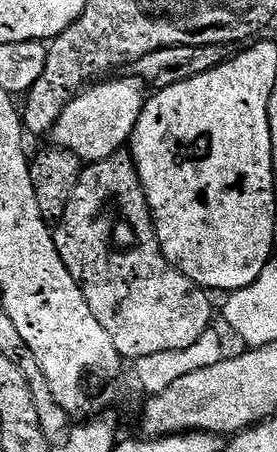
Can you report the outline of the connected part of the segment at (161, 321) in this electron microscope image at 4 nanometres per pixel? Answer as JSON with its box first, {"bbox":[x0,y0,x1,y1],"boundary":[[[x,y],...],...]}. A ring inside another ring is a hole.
{"bbox":[53,154,211,362],"boundary":[[[115,154],[107,160],[96,160],[87,163],[78,175],[78,184],[72,190],[70,200],[62,217],[53,225],[56,250],[68,266],[72,278],[80,286],[88,306],[92,306],[92,314],[96,314],[96,322],[108,330],[108,338],[112,338],[112,346],[119,357],[133,362],[148,354],[164,354],[172,350],[188,350],[200,334],[211,331],[210,300],[207,289],[201,288],[192,278],[188,278],[180,270],[176,270],[164,258],[162,248],[158,244],[158,236],[154,233],[150,218],[150,207],[146,196],[142,193],[142,183],[138,181],[138,172],[134,168],[134,158],[129,154]],[[109,200],[115,200],[130,215],[130,224],[138,235],[138,245],[131,252],[113,252],[110,249],[110,236],[106,233],[106,220],[98,216],[102,207]]]}

